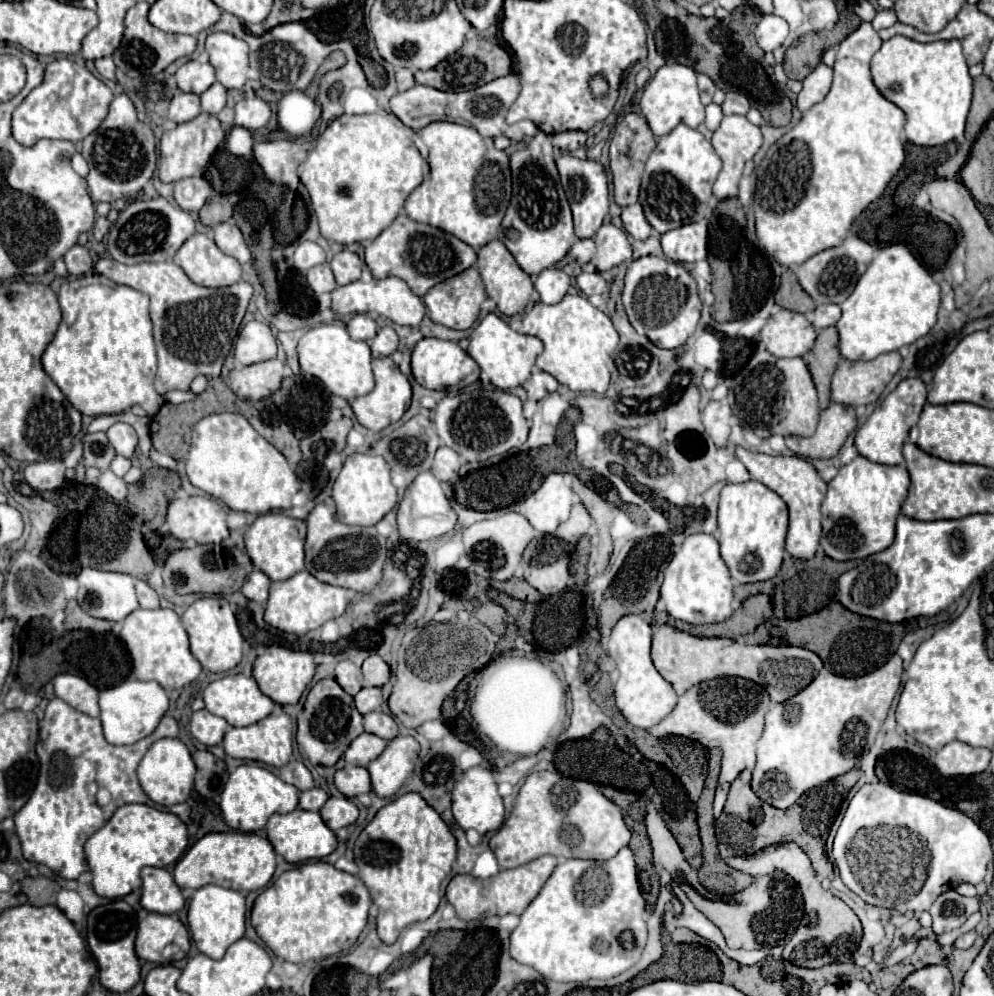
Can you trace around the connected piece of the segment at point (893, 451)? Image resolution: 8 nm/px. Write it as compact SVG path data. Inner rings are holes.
M920 378L902 380L898 384L898 388L882 400L878 410L874 410L870 414L866 424L856 430L854 446L856 446L858 454L872 460L872 462L878 462L878 464L888 464L888 466L904 464L902 444L908 438L910 428L918 422L924 404L926 404L926 386L924 386L924 382Z

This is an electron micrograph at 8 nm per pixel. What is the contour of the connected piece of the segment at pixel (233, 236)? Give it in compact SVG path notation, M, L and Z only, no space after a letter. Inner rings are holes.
M234 222L218 224L218 226L214 226L212 230L214 230L214 232L212 232L212 234L214 234L214 242L216 242L216 246L218 246L224 254L236 258L240 264L252 260L250 250L248 250L248 246L246 246L246 242L244 242L244 236L242 236L240 228L238 228Z

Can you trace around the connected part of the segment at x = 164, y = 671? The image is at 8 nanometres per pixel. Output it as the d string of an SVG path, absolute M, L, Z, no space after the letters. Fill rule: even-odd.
M156 608L156 610L134 610L124 622L120 638L124 640L130 658L134 676L138 680L154 680L158 682L166 692L174 688L182 688L184 684L190 684L198 678L202 666L200 662L190 654L190 642L188 634L182 626L180 616L170 608Z

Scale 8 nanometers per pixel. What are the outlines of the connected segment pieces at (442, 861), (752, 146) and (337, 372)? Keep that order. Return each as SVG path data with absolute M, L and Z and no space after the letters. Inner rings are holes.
M404 794L376 812L372 822L360 832L354 842L354 862L358 864L358 878L366 884L372 894L372 902L378 906L376 928L384 944L394 944L398 934L414 924L428 920L440 904L440 884L450 874L452 862L456 860L456 840L444 820L434 808L430 808L420 794Z
M724 116L720 128L714 132L712 136L712 146L716 150L716 154L722 158L722 170L714 182L714 196L718 200L726 200L726 198L736 198L738 196L738 182L744 170L744 164L754 158L754 154L758 152L758 148L762 146L762 134L760 128L754 126L752 122L746 120L746 116Z
M326 324L308 330L298 342L298 356L300 356L300 368L318 378L336 396L354 400L358 396L368 394L374 388L370 346L366 342L352 340L342 324Z

